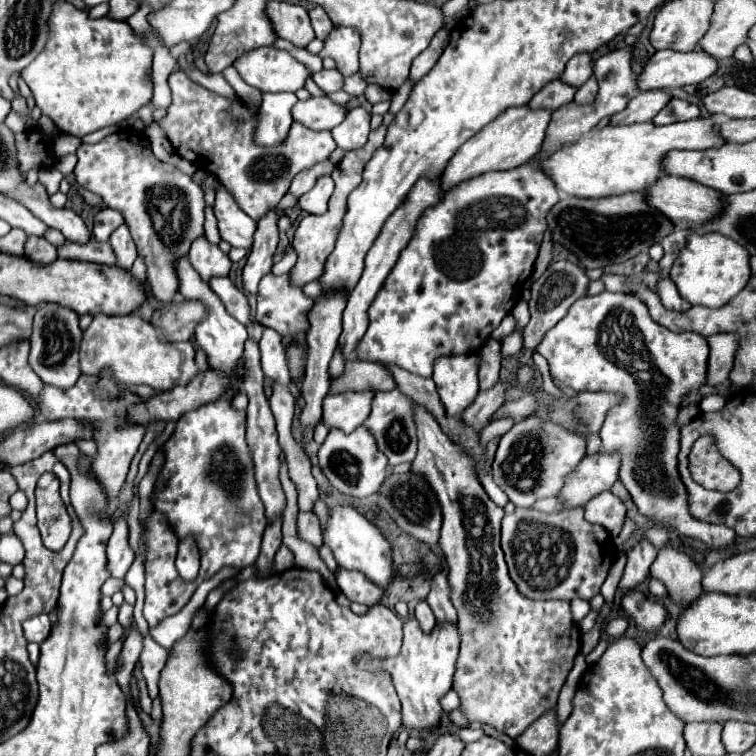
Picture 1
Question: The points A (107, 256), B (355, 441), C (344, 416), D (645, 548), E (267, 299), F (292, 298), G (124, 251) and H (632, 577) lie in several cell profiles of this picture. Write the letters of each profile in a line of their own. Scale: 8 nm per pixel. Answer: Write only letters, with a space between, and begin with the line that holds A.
A
B
C
D H
E F
G

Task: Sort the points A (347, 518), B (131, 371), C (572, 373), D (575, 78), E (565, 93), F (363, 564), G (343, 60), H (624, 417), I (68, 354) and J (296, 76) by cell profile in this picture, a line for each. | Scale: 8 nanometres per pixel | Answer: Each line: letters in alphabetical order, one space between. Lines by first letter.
A F
B
C H
D
E
G
I
J

